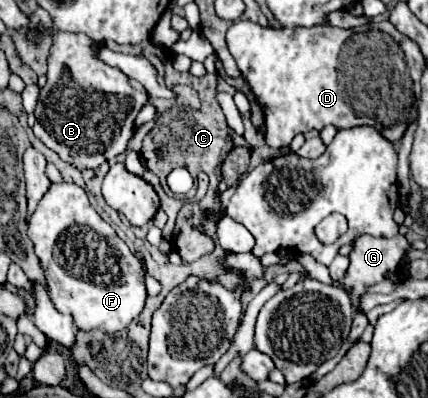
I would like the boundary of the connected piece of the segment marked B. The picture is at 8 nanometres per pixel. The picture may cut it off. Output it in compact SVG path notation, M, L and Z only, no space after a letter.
M53 33L47 83L35 107L35 137L79 171L97 169L101 163L127 151L127 143L139 129L135 125L137 111L149 99L145 87L115 67L101 63L93 55L93 47L99 47L99 43L87 35Z

